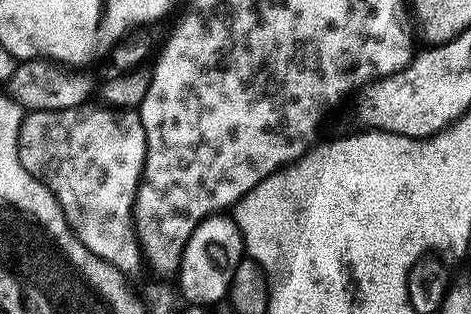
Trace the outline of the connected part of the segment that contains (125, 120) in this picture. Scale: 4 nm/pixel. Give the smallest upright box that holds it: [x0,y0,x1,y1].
[19,105,147,276]

